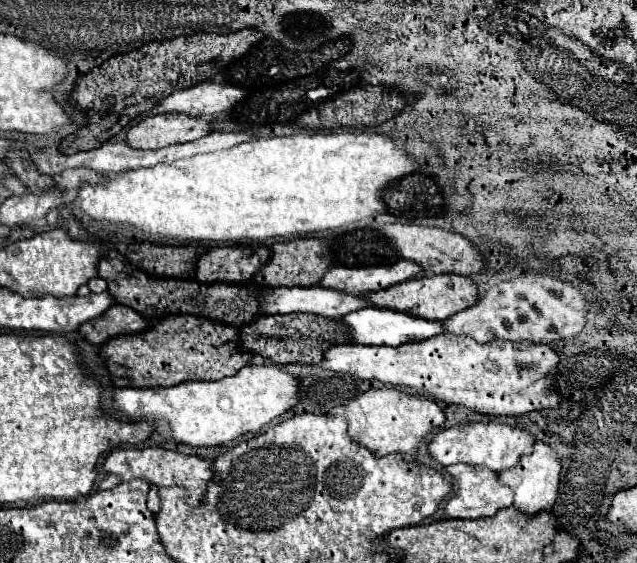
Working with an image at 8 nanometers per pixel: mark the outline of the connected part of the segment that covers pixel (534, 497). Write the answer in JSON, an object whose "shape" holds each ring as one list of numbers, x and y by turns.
{"shape":[[535,441,533,453,519,457,519,463,513,469,499,473,499,479,503,485,513,489,513,493,515,493,513,507,527,513,527,515,535,515,541,509,549,511,555,505,557,493,559,493,559,475,561,475,559,455,549,445,545,445,543,441]]}

